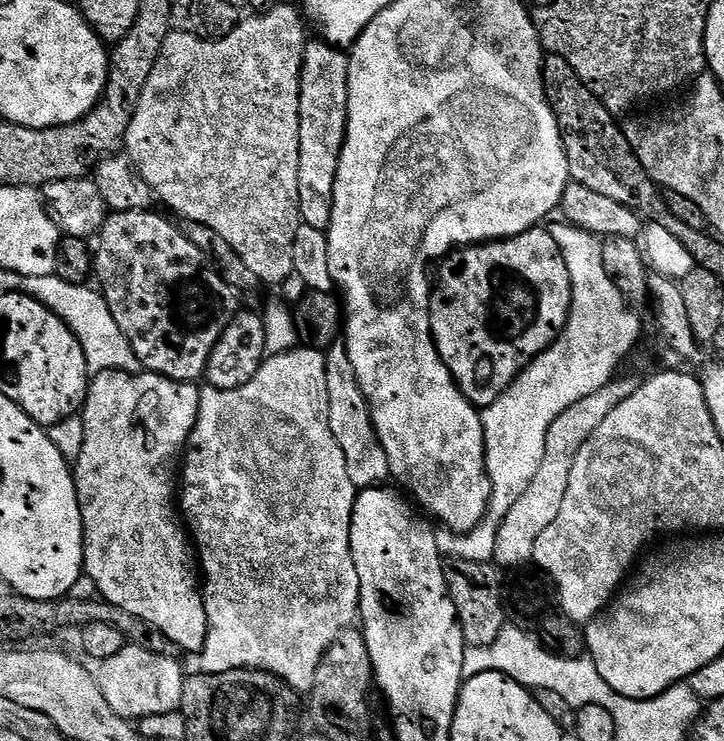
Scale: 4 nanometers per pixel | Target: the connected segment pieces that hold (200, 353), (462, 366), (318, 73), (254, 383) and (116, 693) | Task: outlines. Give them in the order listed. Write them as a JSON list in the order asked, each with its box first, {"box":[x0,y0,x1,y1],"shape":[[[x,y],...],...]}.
[{"box":[94,209,233,382],"shape":[[[132,209],[129,212],[113,211],[105,220],[104,225],[100,227],[98,239],[94,244],[94,280],[98,285],[98,291],[104,297],[106,306],[110,306],[110,314],[114,314],[114,322],[118,322],[118,330],[122,330],[122,334],[126,336],[130,342],[130,346],[134,350],[134,354],[139,358],[141,365],[149,372],[155,372],[157,376],[165,376],[171,380],[183,380],[185,382],[196,382],[207,373],[208,359],[212,353],[213,346],[218,342],[218,338],[224,333],[224,327],[227,326],[230,319],[232,308],[233,289],[228,287],[226,282],[222,280],[219,273],[216,272],[209,259],[204,256],[202,250],[198,250],[190,242],[190,238],[183,232],[175,228],[167,215],[159,216],[153,210]]]},{"box":[428,226,572,410],"shape":[[[544,226],[506,240],[461,246],[449,251],[443,260],[440,288],[433,287],[430,292],[428,313],[432,337],[442,362],[460,387],[460,393],[477,409],[483,410],[516,383],[516,377],[542,355],[568,325],[568,313],[572,311],[570,270],[566,270],[558,242],[554,242],[551,231]]]},{"box":[298,42,348,229],"shape":[[[327,42],[309,43],[304,50],[300,75],[300,157],[298,158],[298,198],[300,218],[311,227],[327,229],[332,217],[332,195],[338,174],[338,162],[344,145],[348,121],[348,57],[347,51],[332,47]]]},{"box":[178,346,360,694],"shape":[[[297,346],[290,352],[269,355],[260,365],[258,374],[246,386],[234,390],[218,390],[211,386],[200,388],[198,422],[188,439],[186,459],[182,464],[183,487],[178,492],[178,508],[182,519],[190,529],[198,564],[202,569],[202,591],[206,606],[206,646],[198,660],[205,673],[213,676],[233,672],[236,668],[254,668],[258,672],[269,672],[284,680],[301,694],[311,693],[314,678],[326,650],[347,628],[357,623],[360,614],[360,583],[358,566],[354,566],[350,546],[350,526],[354,514],[354,502],[358,489],[350,482],[346,466],[346,454],[331,433],[328,411],[330,399],[327,394],[325,353],[318,348]]]},{"box":[98,646,186,722],"shape":[[[126,646],[118,654],[114,654],[114,658],[105,660],[99,665],[98,679],[102,698],[106,698],[106,702],[110,702],[110,710],[114,710],[114,714],[118,714],[129,722],[139,722],[148,716],[170,714],[177,711],[184,697],[184,681],[186,679],[186,672],[180,669],[180,662],[179,659],[171,656],[154,654],[149,648]]]}]

